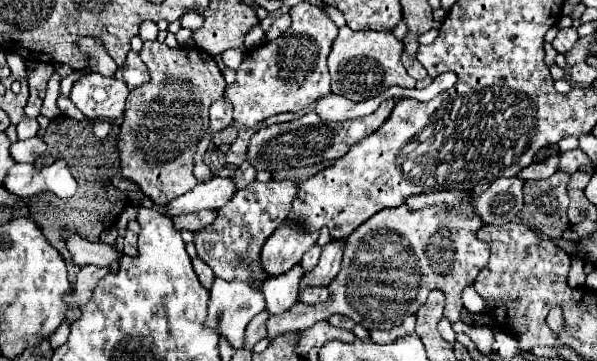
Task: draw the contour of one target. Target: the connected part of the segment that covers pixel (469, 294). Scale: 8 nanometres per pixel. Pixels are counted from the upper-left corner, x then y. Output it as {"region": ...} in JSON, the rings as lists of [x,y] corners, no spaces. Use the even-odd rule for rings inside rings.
{"region":[[[473,286],[463,288],[461,298],[463,298],[463,308],[465,308],[467,312],[471,312],[471,314],[483,312],[483,298],[479,298],[479,294],[475,292],[475,288],[473,288]]]}

